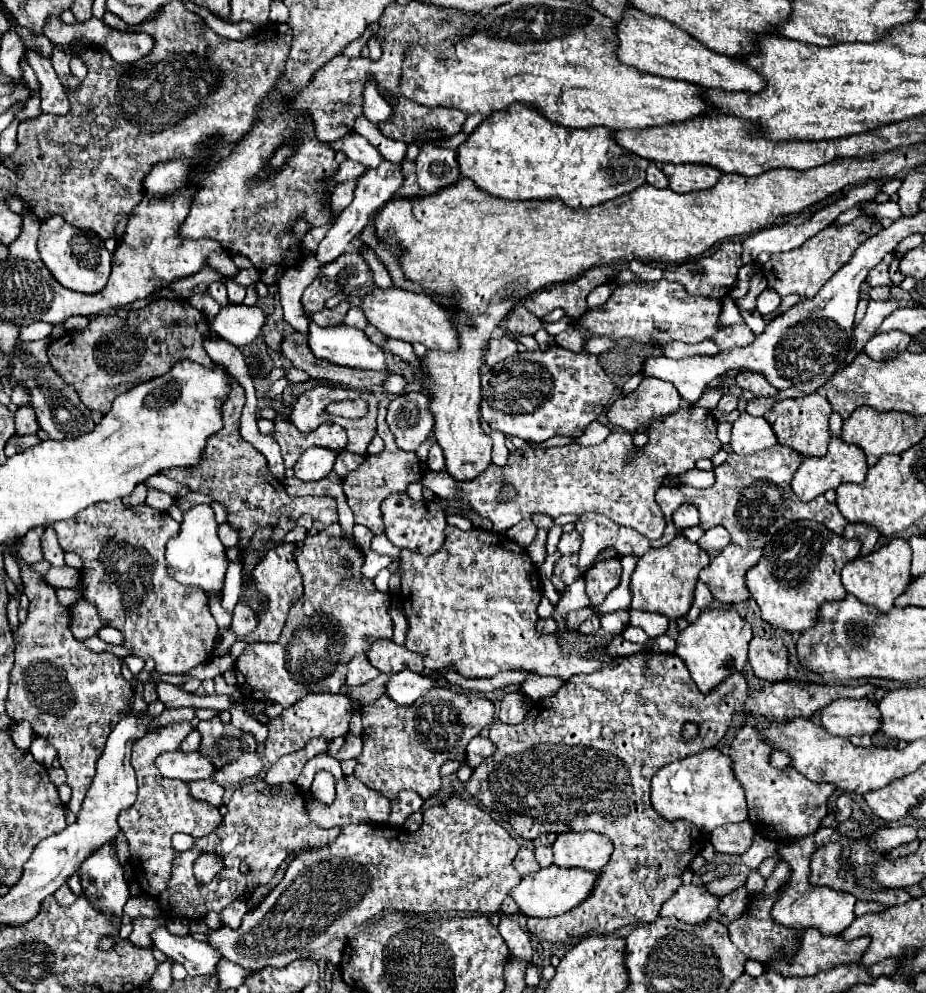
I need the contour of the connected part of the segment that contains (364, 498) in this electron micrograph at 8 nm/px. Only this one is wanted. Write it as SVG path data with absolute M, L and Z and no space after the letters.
M388 399L379 402L377 415L377 434L384 439L384 445L386 445L384 451L378 453L378 455L366 455L362 465L356 471L352 471L350 475L346 475L344 481L342 481L344 493L348 497L348 503L350 503L350 509L354 513L356 523L366 525L374 535L382 533L382 511L380 511L382 499L386 499L390 495L406 493L408 485L414 483L414 481L420 481L420 477L422 477L418 455L402 451L396 445L394 435L386 425L386 407L388 407L388 403L390 403Z

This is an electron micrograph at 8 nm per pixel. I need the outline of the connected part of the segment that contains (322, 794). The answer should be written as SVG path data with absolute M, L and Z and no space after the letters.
M318 771L314 781L312 781L312 787L310 787L310 793L314 799L318 799L320 803L332 803L334 801L334 777L332 773L328 771Z

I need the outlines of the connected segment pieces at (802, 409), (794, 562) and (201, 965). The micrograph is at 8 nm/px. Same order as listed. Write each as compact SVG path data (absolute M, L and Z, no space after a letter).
M818 393L812 395L804 395L800 399L784 399L780 403L776 403L764 417L768 419L768 423L772 425L778 443L792 447L794 451L802 453L804 457L814 455L814 457L822 457L826 455L826 447L830 443L830 429L828 429L828 417L832 413L830 403L820 397Z
M806 519L792 521L766 543L760 561L746 573L746 585L756 599L764 621L776 629L802 633L814 627L818 607L824 601L838 601L846 597L840 583L840 571L858 555L858 539L844 539L822 523Z
M164 925L156 927L152 931L150 939L167 958L184 965L188 975L194 977L216 974L216 959L220 959L222 955L216 949L212 949L208 943L196 941L188 935L186 937L172 935Z

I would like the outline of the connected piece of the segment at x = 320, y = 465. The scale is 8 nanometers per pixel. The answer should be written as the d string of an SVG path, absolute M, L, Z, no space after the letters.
M310 447L310 451L302 453L298 463L294 465L296 477L302 481L318 481L326 477L336 461L336 451L328 447Z

